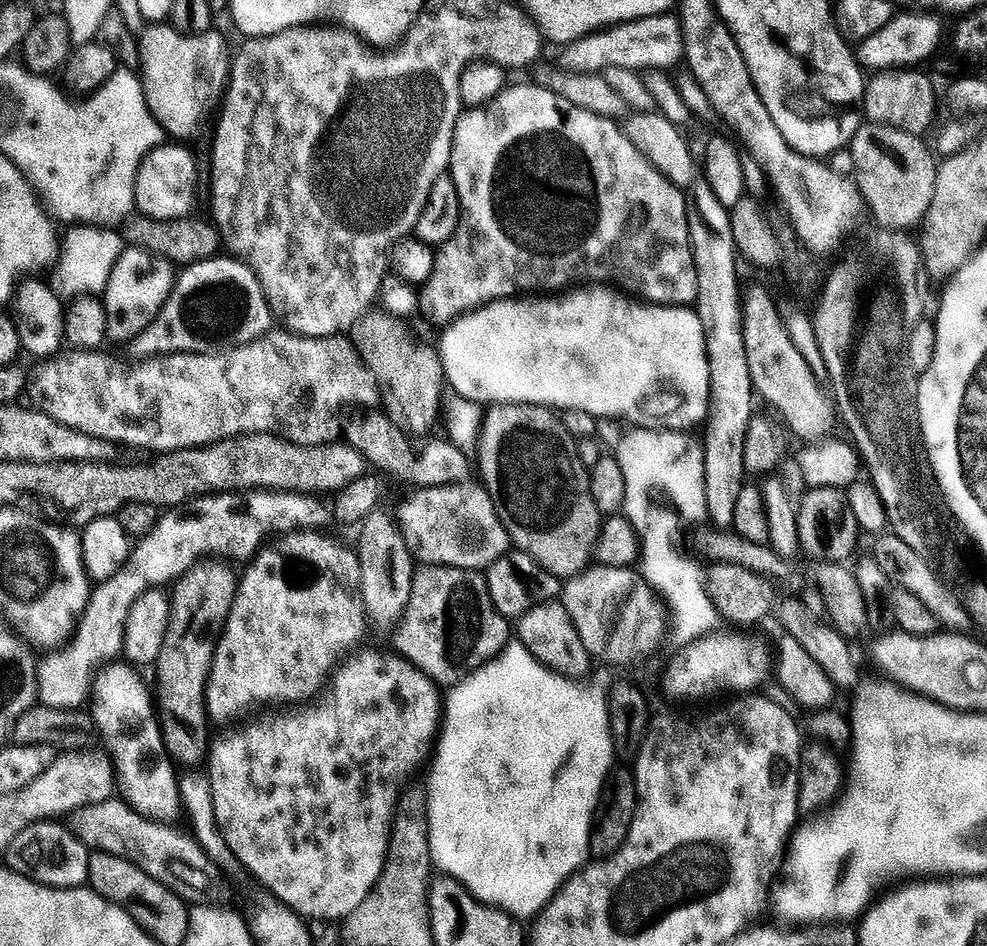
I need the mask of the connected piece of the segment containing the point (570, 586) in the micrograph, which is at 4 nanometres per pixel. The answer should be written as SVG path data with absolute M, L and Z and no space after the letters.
M598 564L589 567L584 573L563 585L563 596L560 597L560 603L566 610L567 616L574 626L582 646L586 648L589 657L605 657L608 653L608 625L606 626L606 616L615 608L617 604L624 603L638 583L641 583L641 575L635 569L627 568L608 568Z

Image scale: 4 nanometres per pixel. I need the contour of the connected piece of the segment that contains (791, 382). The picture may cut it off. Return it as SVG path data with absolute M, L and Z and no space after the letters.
M755 299L751 306L746 304L743 305L742 311L744 313L744 337L746 338L746 362L750 362L750 374L752 375L752 386L753 389L761 396L768 400L772 404L776 404L777 408L780 410L781 414L784 415L784 420L788 423L788 428L796 436L820 436L816 438L828 438L833 435L832 427L838 424L838 412L832 409L832 400L830 397L824 393L824 384L821 383L819 379L816 378L815 374L811 372L810 366L807 364L806 359L802 358L802 354L798 354L798 349L796 345L792 342L789 336L789 329L785 326L782 321L782 316L774 316L772 308L769 308L769 303L765 299Z

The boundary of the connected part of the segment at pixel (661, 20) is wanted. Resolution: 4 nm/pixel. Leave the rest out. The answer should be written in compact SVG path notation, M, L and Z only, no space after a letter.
M672 14L613 25L576 40L561 52L563 54L558 60L561 67L569 72L596 75L608 68L630 69L633 72L669 71L686 56L683 28L679 17Z

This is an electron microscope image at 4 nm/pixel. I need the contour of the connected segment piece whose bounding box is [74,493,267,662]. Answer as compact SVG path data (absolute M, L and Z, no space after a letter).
M235 493L208 494L202 503L202 526L200 522L191 522L188 516L181 518L166 514L145 538L141 539L129 553L128 559L121 565L121 569L107 580L101 581L89 595L87 608L77 623L74 634L74 644L84 648L85 652L96 656L100 660L112 662L123 653L124 626L134 602L145 592L164 588L179 581L180 552L200 550L202 538L218 538L222 550L239 552L243 559L252 558L256 549L260 548L267 537L262 530L264 518L258 510L252 514L238 514L242 509L236 508L242 496Z

